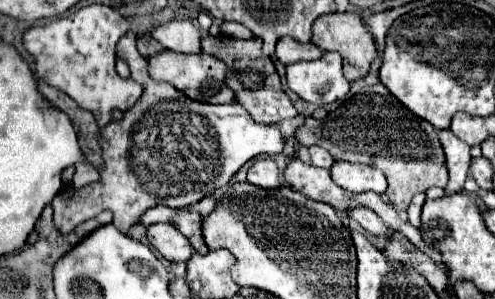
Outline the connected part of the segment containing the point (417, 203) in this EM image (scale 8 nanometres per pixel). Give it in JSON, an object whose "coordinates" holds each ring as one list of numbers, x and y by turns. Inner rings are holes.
{"coordinates":[[418,193,418,195,412,197,412,203,410,203,410,207,408,207,408,221,410,221,414,227,420,227,420,211,422,211,424,199,426,199,426,195,424,195,424,193]]}

